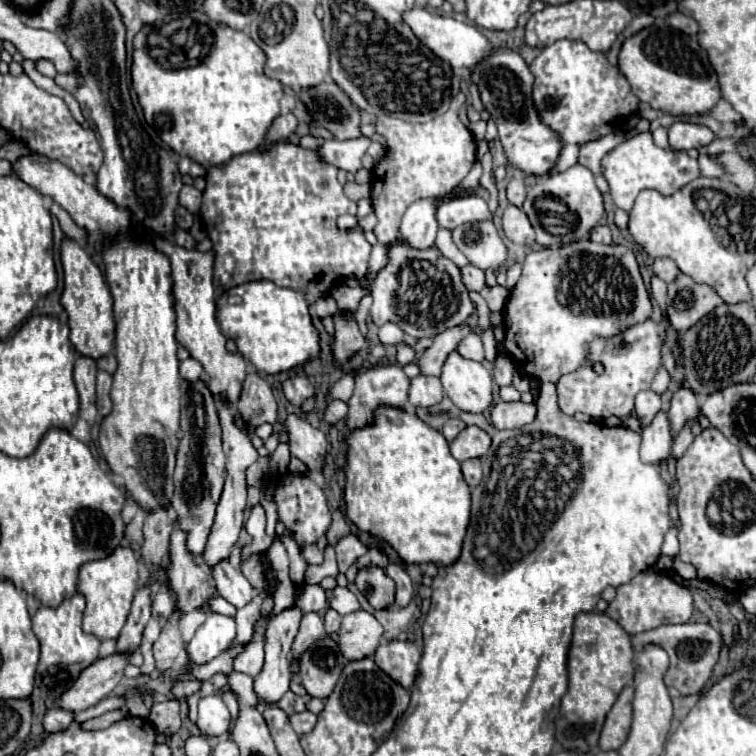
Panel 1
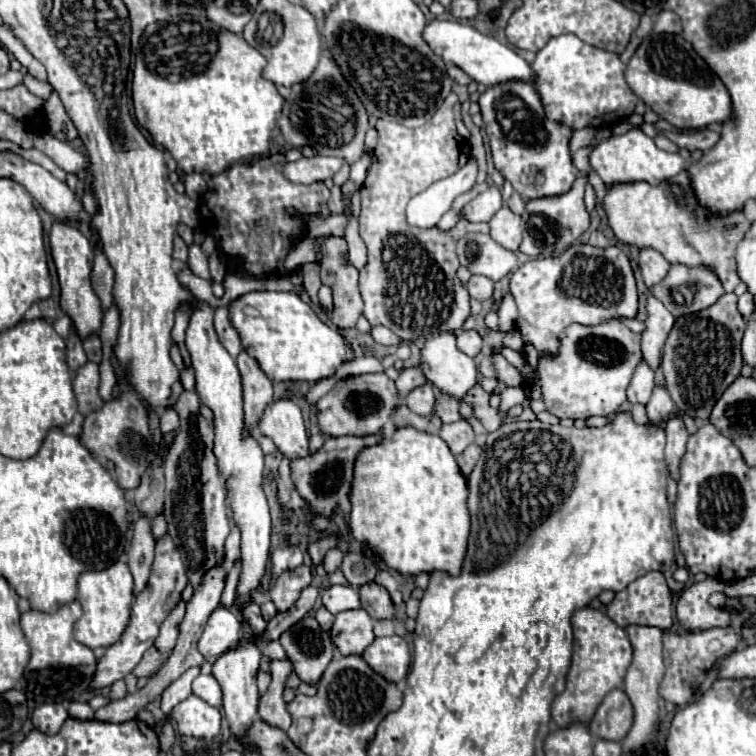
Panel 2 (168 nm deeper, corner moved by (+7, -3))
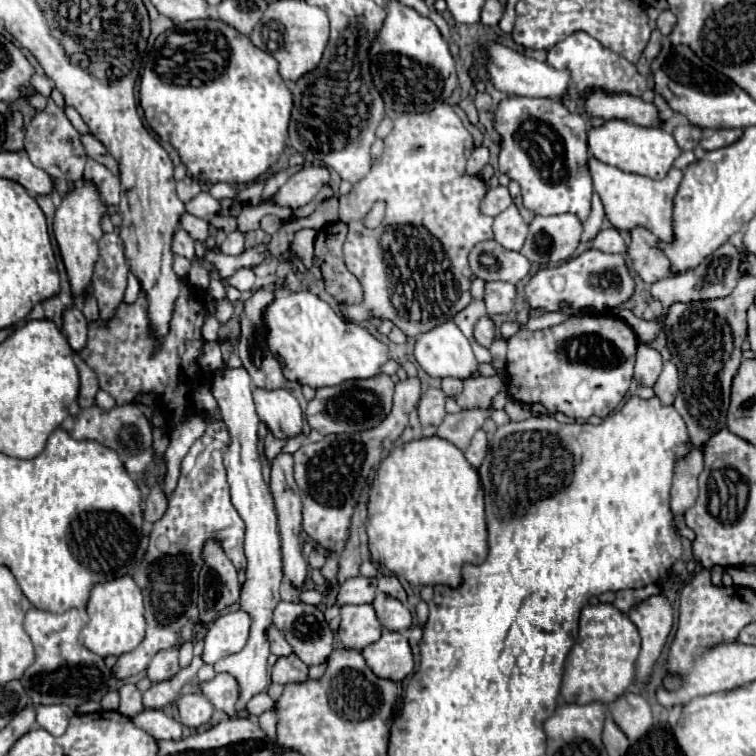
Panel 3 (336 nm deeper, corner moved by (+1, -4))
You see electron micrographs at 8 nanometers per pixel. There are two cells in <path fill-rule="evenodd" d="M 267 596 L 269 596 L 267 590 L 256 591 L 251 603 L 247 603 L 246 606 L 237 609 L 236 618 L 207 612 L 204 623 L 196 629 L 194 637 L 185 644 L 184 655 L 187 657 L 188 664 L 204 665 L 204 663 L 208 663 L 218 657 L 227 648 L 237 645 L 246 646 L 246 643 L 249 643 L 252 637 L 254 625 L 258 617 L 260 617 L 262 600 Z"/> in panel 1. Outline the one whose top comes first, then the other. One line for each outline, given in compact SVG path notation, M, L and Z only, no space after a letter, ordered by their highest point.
M267 590L256 591L251 603L247 603L246 606L237 609L235 618L237 632L233 639L233 643L230 644L229 648L237 645L246 646L246 643L250 642L254 625L261 614L262 600L267 596L269 596Z
M207 612L204 623L185 644L188 664L204 665L229 648L237 632L235 618Z

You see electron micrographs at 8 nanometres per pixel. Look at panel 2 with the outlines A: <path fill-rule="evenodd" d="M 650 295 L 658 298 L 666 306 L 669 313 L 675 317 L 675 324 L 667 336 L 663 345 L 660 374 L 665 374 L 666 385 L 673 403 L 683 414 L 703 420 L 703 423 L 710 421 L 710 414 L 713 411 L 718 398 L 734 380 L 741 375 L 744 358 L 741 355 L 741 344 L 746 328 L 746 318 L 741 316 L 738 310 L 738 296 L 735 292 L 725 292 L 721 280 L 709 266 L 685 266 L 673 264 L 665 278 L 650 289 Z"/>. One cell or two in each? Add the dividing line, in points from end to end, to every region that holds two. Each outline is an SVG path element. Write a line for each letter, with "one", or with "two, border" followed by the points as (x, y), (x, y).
A: two, border (726, 293), (723, 293), (707, 307), (693, 313), (680, 315), (675, 319)

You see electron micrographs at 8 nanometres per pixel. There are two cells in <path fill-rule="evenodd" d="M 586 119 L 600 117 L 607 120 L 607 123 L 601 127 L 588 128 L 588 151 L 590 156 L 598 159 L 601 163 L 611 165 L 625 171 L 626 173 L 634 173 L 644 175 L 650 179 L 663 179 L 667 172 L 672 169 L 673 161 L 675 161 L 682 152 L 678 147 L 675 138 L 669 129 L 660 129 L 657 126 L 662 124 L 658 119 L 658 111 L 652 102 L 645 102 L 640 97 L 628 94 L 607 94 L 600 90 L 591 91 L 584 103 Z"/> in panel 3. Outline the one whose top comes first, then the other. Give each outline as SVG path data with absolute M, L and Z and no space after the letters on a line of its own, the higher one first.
M594 90L587 96L587 100L584 105L585 112L587 112L586 119L600 117L610 120L616 118L635 123L635 125L641 125L643 127L657 127L659 124L663 123L658 119L658 111L654 103L646 103L643 99L640 97L634 97L634 95L607 94L600 90Z
M615 118L607 120L607 123L601 127L588 128L588 151L592 158L598 159L601 163L617 167L617 169L621 169L621 171L625 171L626 173L644 175L644 177L659 180L663 179L667 175L667 172L672 169L673 161L680 156L682 149L678 147L675 138L673 138L673 135L667 128L643 127Z

